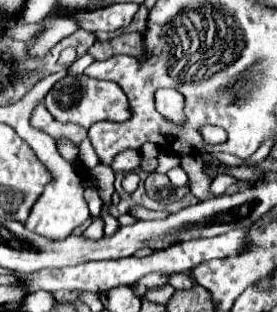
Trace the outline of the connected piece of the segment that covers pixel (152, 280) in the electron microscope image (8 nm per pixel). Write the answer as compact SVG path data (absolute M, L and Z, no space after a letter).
M148 274L144 278L140 278L140 282L136 282L136 296L142 296L148 288L156 288L156 286L164 286L168 284L168 276L166 274Z

